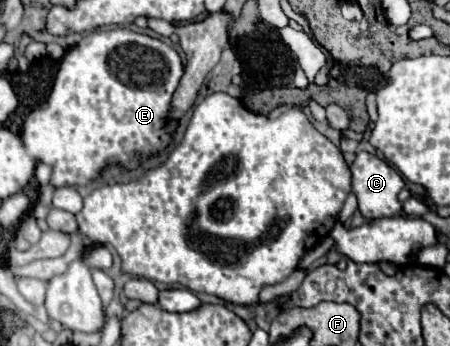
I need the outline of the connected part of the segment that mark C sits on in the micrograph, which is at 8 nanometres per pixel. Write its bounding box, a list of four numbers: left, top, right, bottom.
[349,152,405,220]

